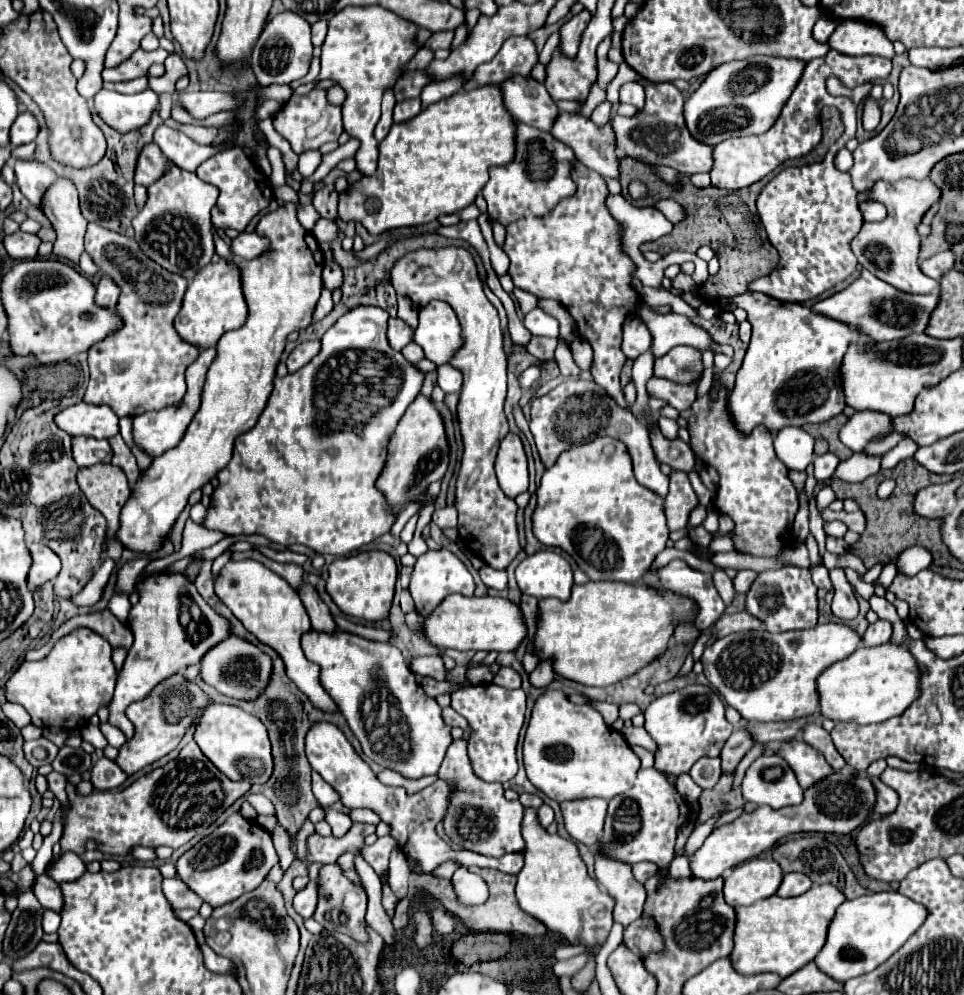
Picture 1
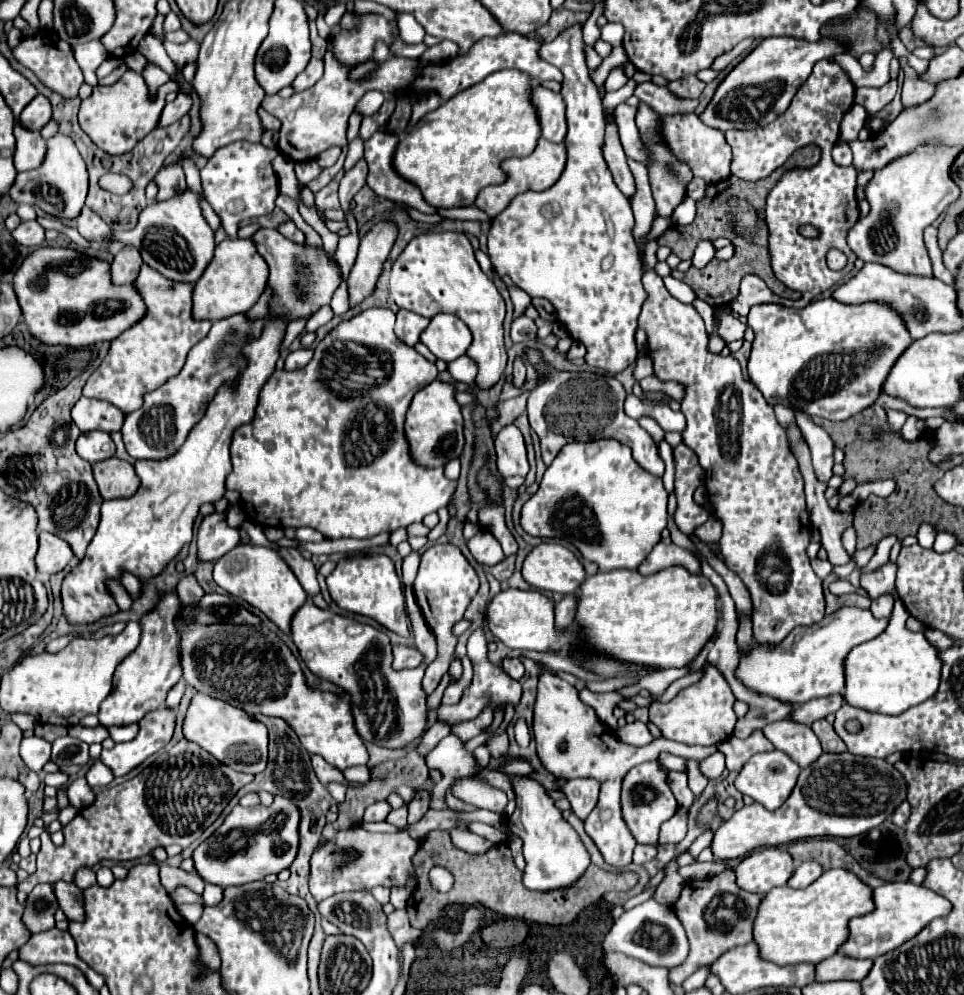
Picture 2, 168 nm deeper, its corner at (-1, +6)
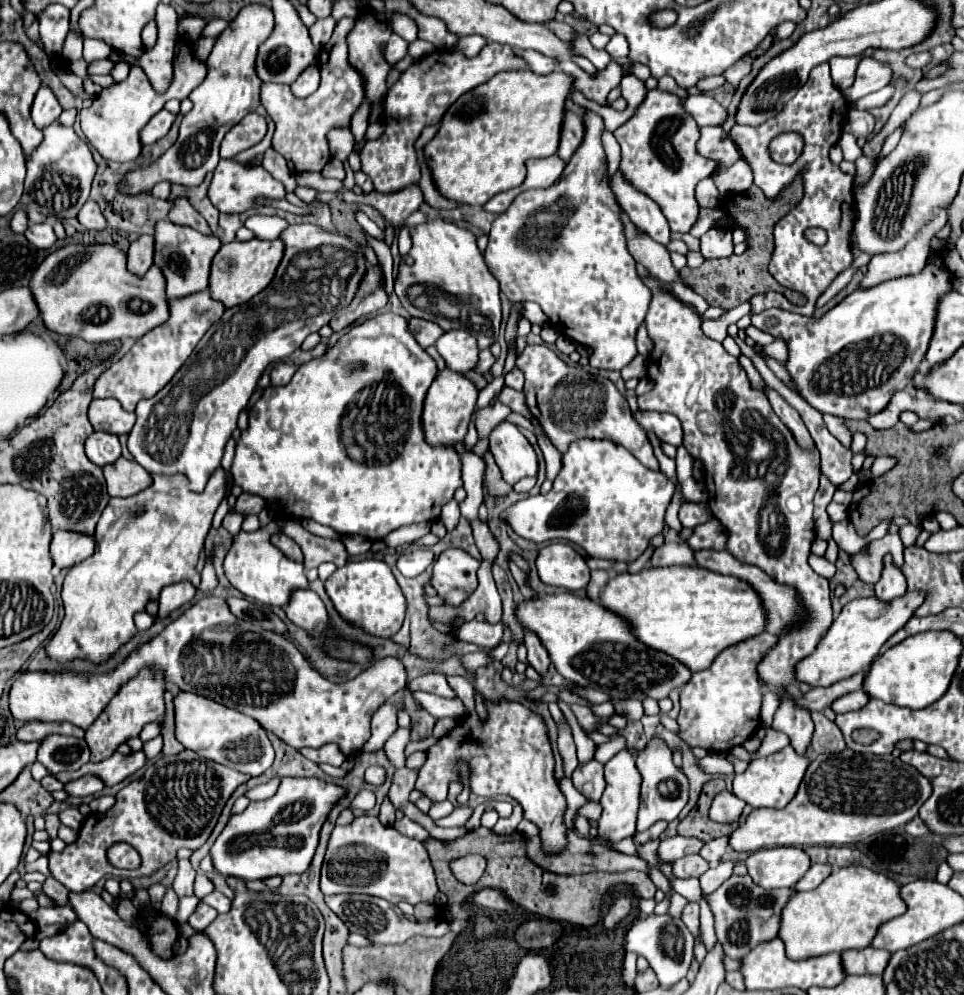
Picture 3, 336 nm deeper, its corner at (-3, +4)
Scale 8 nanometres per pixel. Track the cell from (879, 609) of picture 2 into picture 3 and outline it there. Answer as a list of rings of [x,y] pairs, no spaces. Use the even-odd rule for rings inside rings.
[[[885,558],[885,570],[881,574],[879,584],[875,584],[875,596],[883,602],[891,602],[893,598],[899,598],[905,594],[907,584],[903,580],[903,574],[899,568],[891,566],[891,558]]]

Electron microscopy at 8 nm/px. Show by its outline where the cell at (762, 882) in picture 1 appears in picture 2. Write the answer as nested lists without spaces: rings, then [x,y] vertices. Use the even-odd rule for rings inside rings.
[[[761,848],[745,856],[735,868],[739,888],[767,894],[775,886],[785,886],[793,874],[793,858],[783,848]]]

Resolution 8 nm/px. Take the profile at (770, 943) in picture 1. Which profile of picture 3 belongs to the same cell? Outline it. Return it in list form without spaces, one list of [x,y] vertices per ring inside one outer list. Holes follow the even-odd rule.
[[[849,866],[833,870],[815,890],[791,894],[781,910],[779,922],[779,938],[785,944],[787,958],[805,960],[827,952],[867,948],[875,930],[883,922],[903,914],[905,906],[899,898],[899,886],[901,884],[881,872],[863,866]]]

